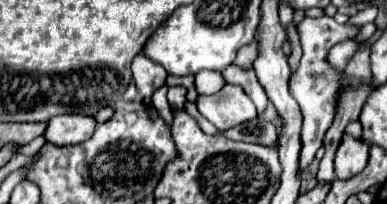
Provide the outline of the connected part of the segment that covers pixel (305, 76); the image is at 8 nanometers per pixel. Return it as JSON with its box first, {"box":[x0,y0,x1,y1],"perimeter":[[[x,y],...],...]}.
{"box":[289,17,361,171],"perimeter":[[[305,17],[301,21],[301,25],[297,27],[297,31],[299,31],[301,47],[303,47],[303,57],[301,57],[299,69],[289,79],[289,91],[295,97],[295,101],[301,105],[301,111],[303,111],[303,131],[301,131],[303,149],[301,149],[301,157],[299,157],[301,171],[303,171],[313,161],[315,151],[321,147],[323,135],[331,127],[331,123],[337,115],[339,95],[345,89],[345,71],[337,71],[327,61],[327,55],[333,45],[357,37],[361,27],[359,25],[339,25],[333,17],[319,17],[319,19]]]}

